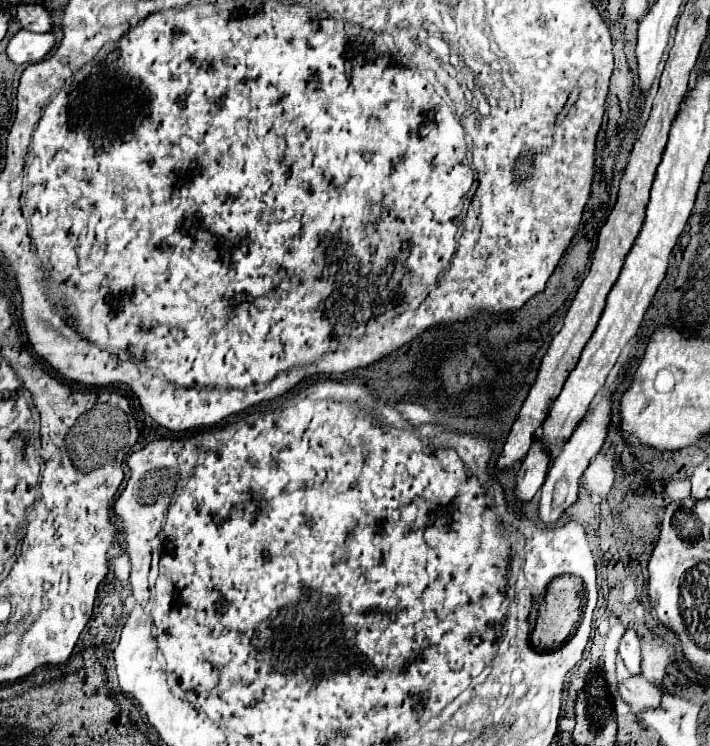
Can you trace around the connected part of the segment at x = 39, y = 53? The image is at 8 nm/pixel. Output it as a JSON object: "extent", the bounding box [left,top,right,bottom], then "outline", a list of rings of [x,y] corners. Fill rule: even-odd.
{"extent":[7,29,57,65],"outline":[[[21,29],[7,45],[7,55],[17,65],[41,61],[53,47],[57,37],[53,33],[31,33]]]}

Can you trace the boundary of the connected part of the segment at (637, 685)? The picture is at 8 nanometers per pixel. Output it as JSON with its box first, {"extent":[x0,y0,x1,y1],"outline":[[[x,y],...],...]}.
{"extent":[619,677,663,723],"outline":[[[631,677],[629,681],[621,683],[619,695],[631,707],[631,713],[635,715],[637,723],[641,723],[641,715],[647,709],[657,709],[661,705],[663,691],[657,685],[645,681],[643,677]]]}

